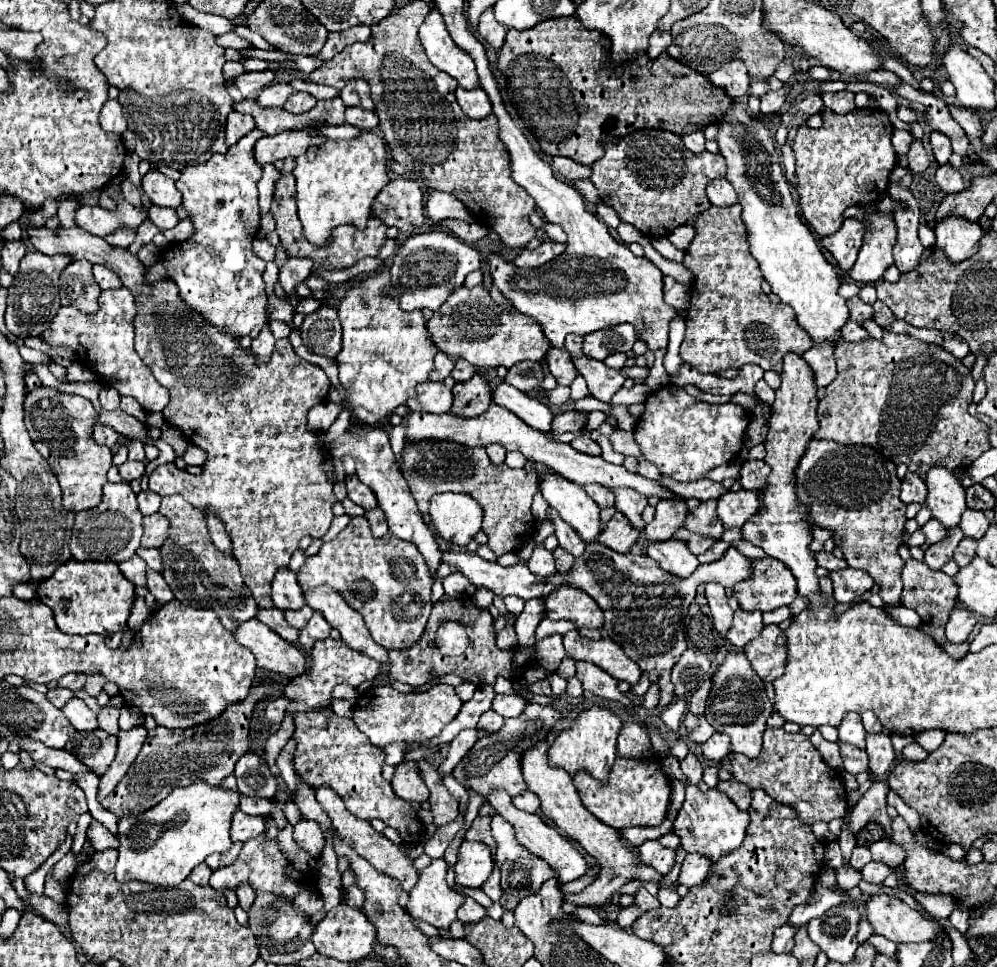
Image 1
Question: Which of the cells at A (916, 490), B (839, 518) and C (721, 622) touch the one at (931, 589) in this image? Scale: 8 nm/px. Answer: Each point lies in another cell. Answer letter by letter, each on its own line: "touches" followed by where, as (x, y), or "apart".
A: apart
B: touches (902, 583)
C: apart

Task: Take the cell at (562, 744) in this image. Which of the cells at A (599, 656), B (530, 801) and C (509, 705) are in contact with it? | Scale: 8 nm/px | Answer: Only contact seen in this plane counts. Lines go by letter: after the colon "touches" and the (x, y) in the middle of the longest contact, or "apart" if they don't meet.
A: apart
B: apart
C: apart

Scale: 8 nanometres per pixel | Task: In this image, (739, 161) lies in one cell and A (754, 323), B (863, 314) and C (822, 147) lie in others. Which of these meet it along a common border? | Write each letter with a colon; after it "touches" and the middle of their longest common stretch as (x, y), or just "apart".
A: touches (748, 243)
B: touches (847, 309)
C: touches (806, 223)

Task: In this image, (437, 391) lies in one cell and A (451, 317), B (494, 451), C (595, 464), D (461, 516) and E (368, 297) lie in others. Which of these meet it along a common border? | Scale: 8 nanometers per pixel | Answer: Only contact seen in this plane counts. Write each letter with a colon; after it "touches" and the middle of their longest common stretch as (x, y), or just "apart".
A: apart
B: apart
C: touches (429, 412)
D: apart
E: touches (415, 390)

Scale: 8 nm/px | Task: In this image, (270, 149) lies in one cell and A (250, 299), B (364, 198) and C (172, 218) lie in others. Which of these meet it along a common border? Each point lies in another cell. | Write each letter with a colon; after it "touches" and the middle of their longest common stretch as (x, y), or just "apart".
A: touches (254, 153)
B: touches (310, 147)
C: apart

